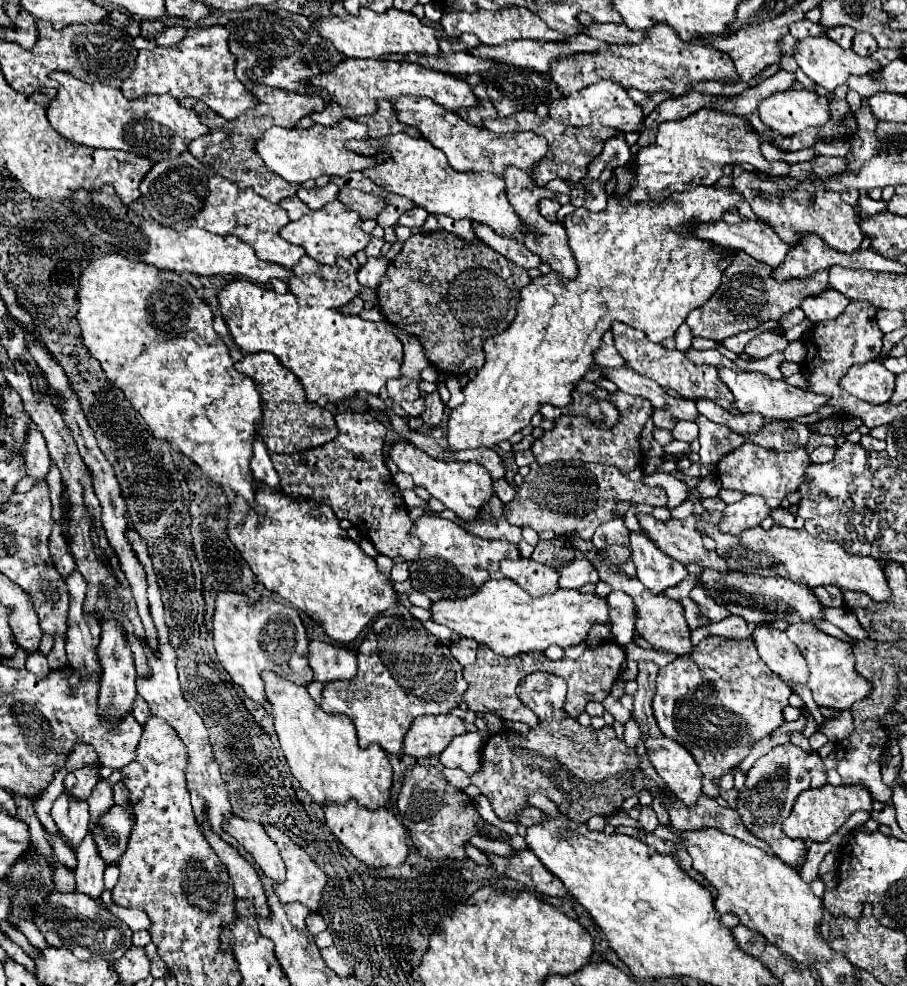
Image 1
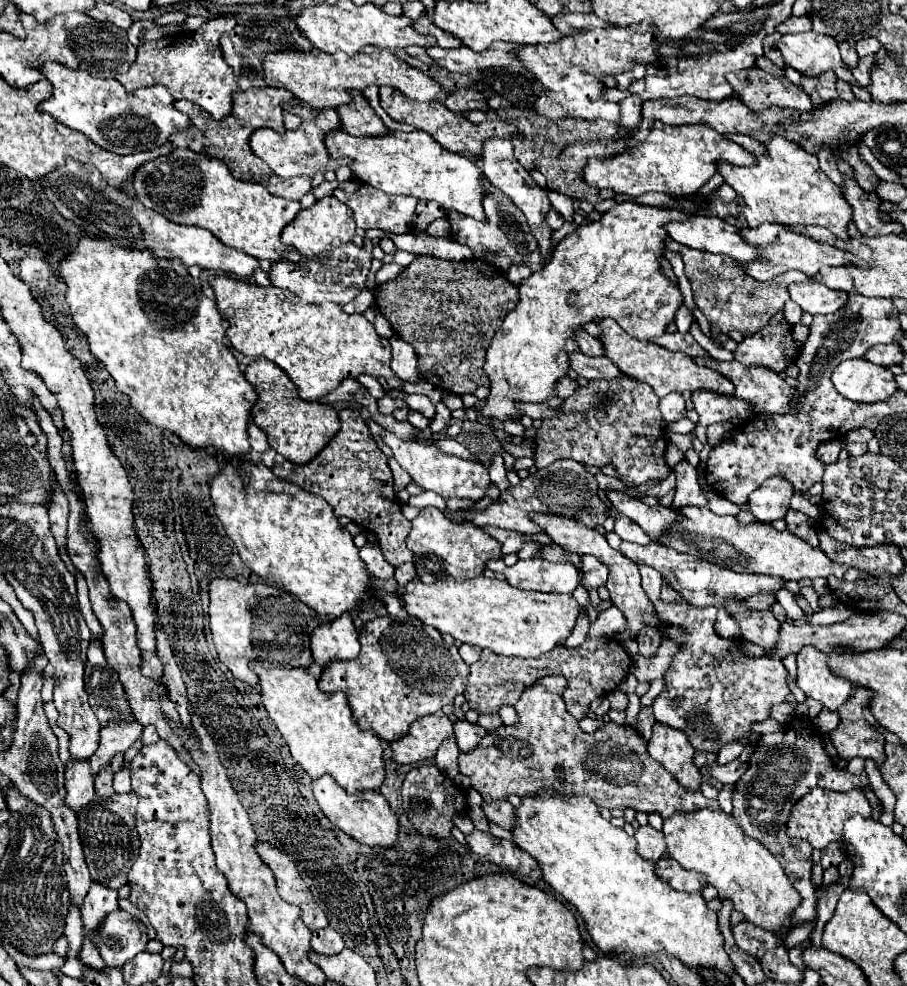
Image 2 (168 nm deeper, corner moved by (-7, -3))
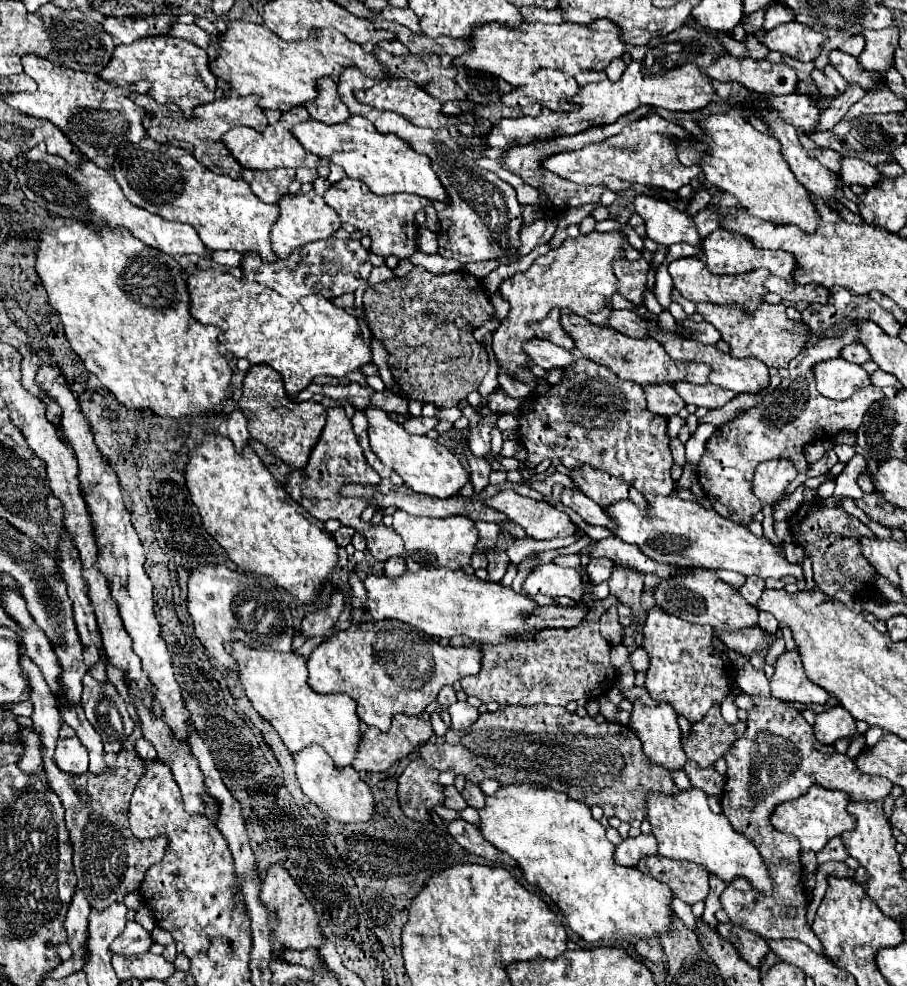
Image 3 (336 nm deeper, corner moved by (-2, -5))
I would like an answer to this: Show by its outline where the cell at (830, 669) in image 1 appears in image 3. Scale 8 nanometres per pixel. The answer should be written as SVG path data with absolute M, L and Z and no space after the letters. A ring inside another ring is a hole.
M788 651L780 655L774 677L772 677L772 695L782 701L798 701L798 703L828 703L830 695L820 685L810 683L802 669L802 659L796 651Z

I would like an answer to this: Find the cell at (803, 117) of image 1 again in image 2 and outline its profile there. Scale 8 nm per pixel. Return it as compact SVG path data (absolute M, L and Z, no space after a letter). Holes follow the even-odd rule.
M745 69L725 75L737 97L753 111L767 107L789 107L797 111L811 111L811 99L803 87L791 83L787 77L775 77L763 69Z

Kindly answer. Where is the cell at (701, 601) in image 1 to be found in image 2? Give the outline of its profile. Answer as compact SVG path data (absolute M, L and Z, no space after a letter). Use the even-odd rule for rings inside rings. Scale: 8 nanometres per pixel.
M639 567L643 577L643 589L651 599L655 613L663 625L661 637L669 641L679 641L683 655L675 655L671 661L669 671L663 675L663 691L653 703L655 719L667 723L675 729L681 729L689 735L695 749L719 753L719 749L735 739L741 739L745 733L751 733L751 725L769 717L769 709L773 703L783 703L789 695L789 687L785 683L785 667L781 659L767 659L767 657L747 657L743 655L741 647L729 643L727 639L719 637L713 629L715 625L715 611L717 607L689 607L687 601L663 601L657 591L657 571L651 567Z

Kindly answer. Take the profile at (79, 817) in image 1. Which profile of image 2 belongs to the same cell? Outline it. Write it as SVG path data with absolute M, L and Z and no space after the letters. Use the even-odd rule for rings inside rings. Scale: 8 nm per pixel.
M71 759L65 767L65 789L67 789L67 805L79 813L87 803L91 803L93 791L93 775L89 759L75 761Z

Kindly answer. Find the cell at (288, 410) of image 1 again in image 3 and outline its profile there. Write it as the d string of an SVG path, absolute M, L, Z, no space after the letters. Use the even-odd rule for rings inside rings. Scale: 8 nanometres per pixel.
M252 365L242 383L242 399L240 411L246 413L250 435L266 445L266 449L290 465L292 469L304 469L308 457L324 429L326 423L326 407L318 401L294 401L284 391L284 381L268 365Z

